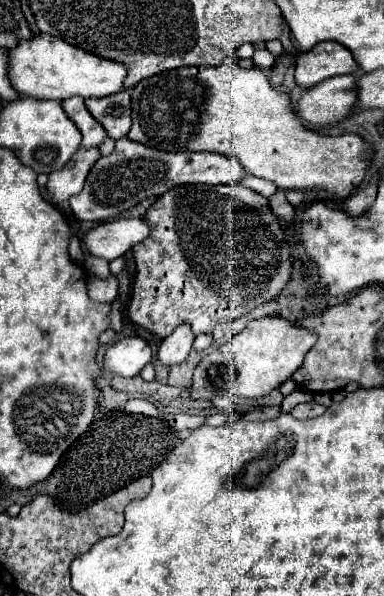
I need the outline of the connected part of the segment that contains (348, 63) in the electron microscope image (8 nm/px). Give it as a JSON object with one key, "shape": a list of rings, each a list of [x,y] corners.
{"shape":[[[322,41],[310,51],[298,53],[296,83],[300,87],[310,87],[316,85],[316,81],[324,81],[332,75],[354,73],[356,69],[358,63],[344,45],[336,41]]]}

